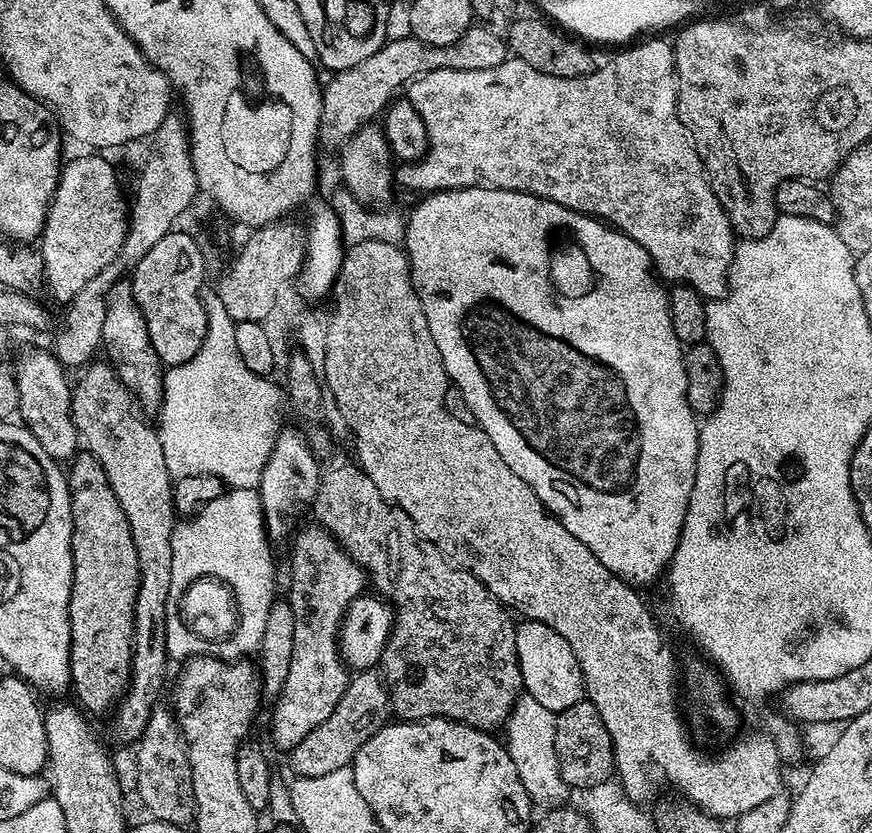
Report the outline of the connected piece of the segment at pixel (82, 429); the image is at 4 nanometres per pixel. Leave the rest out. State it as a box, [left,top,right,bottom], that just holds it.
[72,362,178,746]

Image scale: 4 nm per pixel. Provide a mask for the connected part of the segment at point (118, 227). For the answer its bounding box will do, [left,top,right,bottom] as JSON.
[38,155,130,306]

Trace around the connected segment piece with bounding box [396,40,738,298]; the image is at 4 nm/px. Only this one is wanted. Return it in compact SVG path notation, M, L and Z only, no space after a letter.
M648 40L637 48L625 47L608 65L597 67L596 71L578 78L558 78L550 74L542 74L542 70L534 70L526 62L515 58L504 60L490 70L454 70L443 68L426 72L423 76L407 85L406 98L416 107L422 122L426 122L428 131L428 150L423 159L414 163L400 164L397 167L397 182L419 194L431 194L437 189L448 192L452 188L497 188L511 192L525 192L550 202L558 202L575 212L583 212L585 216L595 216L597 220L624 232L652 259L655 271L665 281L672 280L676 284L689 284L697 294L705 298L719 298L728 291L728 272L732 268L732 255L736 253L737 237L732 230L732 223L724 212L724 207L712 189L708 173L700 160L700 151L692 141L680 115L676 109L676 62L674 48L664 40Z

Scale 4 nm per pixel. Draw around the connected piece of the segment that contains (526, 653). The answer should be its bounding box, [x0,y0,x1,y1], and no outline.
[516,620,585,713]

